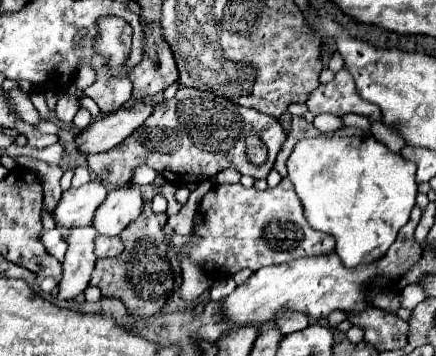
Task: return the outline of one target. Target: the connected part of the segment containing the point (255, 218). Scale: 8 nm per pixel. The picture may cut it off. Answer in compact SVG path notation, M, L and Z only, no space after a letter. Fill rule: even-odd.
M281 179L277 187L259 191L255 187L215 185L213 193L201 199L197 219L189 235L173 233L169 245L175 249L177 261L187 255L197 267L205 269L213 277L233 275L245 267L257 271L267 265L289 263L301 257L327 255L335 249L335 239L327 233L311 229L303 217L303 205L289 179ZM183 247L187 249L183 253Z

